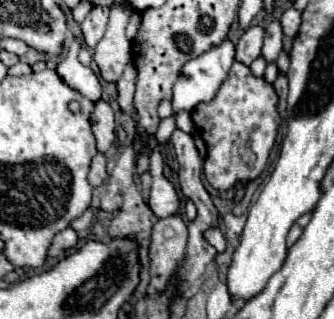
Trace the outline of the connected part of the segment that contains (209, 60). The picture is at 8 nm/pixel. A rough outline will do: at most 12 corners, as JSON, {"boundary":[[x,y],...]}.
{"boundary":[[230,39],[192,59],[174,85],[174,111],[214,99],[234,63]]}

